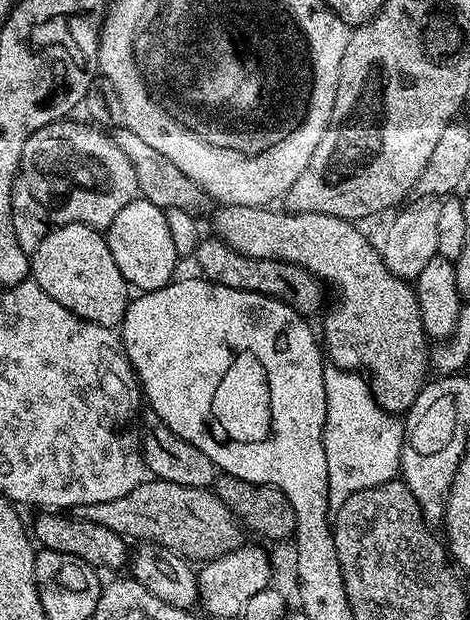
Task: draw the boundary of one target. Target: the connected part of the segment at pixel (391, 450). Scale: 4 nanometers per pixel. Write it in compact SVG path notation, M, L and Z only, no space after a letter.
M327 366L325 378L325 406L327 421L323 431L325 462L329 466L329 502L337 510L353 494L381 486L400 475L399 459L403 453L403 420L398 415L384 412L371 393L371 385L360 373L347 372L343 368Z

